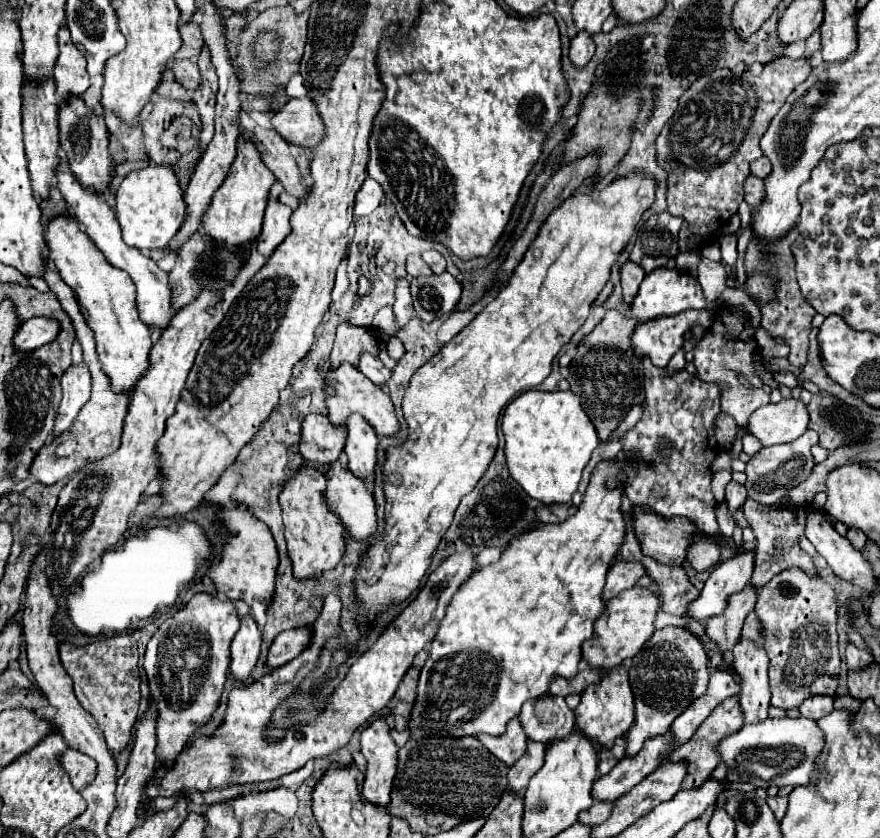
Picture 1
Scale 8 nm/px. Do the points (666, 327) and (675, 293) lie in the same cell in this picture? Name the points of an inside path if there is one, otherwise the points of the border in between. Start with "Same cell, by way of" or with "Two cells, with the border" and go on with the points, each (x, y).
Two cells, with the border (637, 324), (657, 320), (658, 317), (674, 317), (675, 314), (680, 314), (690, 309), (706, 310), (714, 317)

